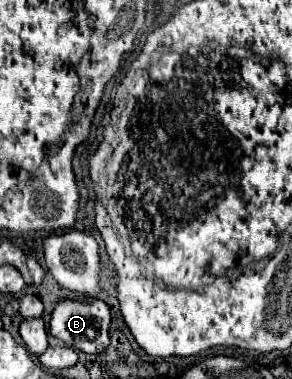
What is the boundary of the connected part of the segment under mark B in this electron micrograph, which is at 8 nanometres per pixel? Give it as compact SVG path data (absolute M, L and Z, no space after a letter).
M61 301L51 315L49 331L63 345L69 345L73 349L81 349L89 355L95 355L95 353L101 353L109 347L109 323L111 323L109 307L103 301L93 301L93 303Z

